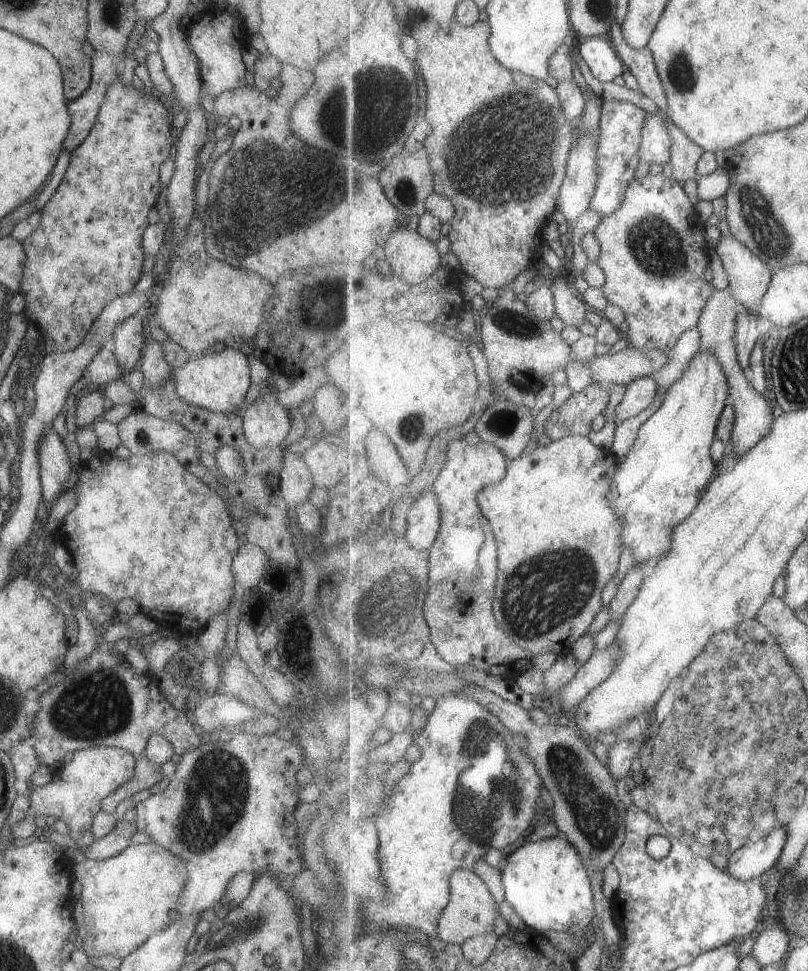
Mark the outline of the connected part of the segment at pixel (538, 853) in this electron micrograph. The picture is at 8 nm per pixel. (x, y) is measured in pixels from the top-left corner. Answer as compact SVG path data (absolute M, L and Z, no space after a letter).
M558 834L538 842L526 842L507 859L502 873L506 900L519 912L528 927L541 933L577 935L588 930L595 917L595 894L589 870L579 850Z

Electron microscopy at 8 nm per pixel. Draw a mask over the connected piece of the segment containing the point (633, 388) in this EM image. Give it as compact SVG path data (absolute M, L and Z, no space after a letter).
M651 375L637 378L633 383L630 383L614 410L615 422L621 424L635 416L647 414L659 400L657 388L659 386Z

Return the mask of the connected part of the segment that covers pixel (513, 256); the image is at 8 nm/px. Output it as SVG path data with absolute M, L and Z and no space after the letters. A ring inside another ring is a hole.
M418 12L416 14L417 22L413 27L414 20L411 20L411 28L413 28L413 39L416 46L419 46L416 48L416 52L419 54L417 62L423 70L423 76L425 76L425 82L429 88L429 108L427 108L427 112L424 112L424 115L431 124L431 135L427 138L425 147L429 152L430 164L434 174L434 192L447 196L455 206L455 215L449 223L452 227L449 234L451 253L460 261L462 272L478 281L483 288L507 288L509 282L511 283L521 272L532 267L532 264L539 257L539 250L545 242L543 229L551 221L551 214L556 211L557 200L564 185L565 176L568 174L568 159L577 138L576 124L567 120L556 88L549 86L543 80L537 80L533 76L525 76L519 72L511 72L505 66L501 66L489 44L491 26L488 23L477 22L477 24L465 27L454 19L449 24L449 29L446 30L435 18L422 15L422 19L419 20L421 14ZM473 114L477 114L477 120L465 120Z

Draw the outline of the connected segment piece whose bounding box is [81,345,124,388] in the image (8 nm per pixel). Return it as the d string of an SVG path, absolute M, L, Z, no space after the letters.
M109 345L99 348L99 352L91 358L91 362L85 366L81 378L85 380L85 385L97 384L102 388L105 384L120 378L124 371L117 366L115 356Z

